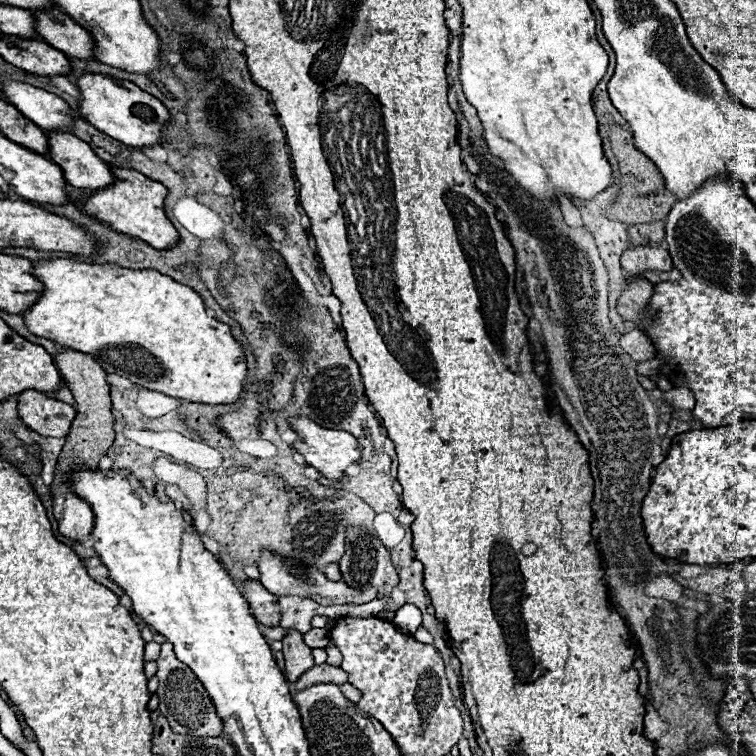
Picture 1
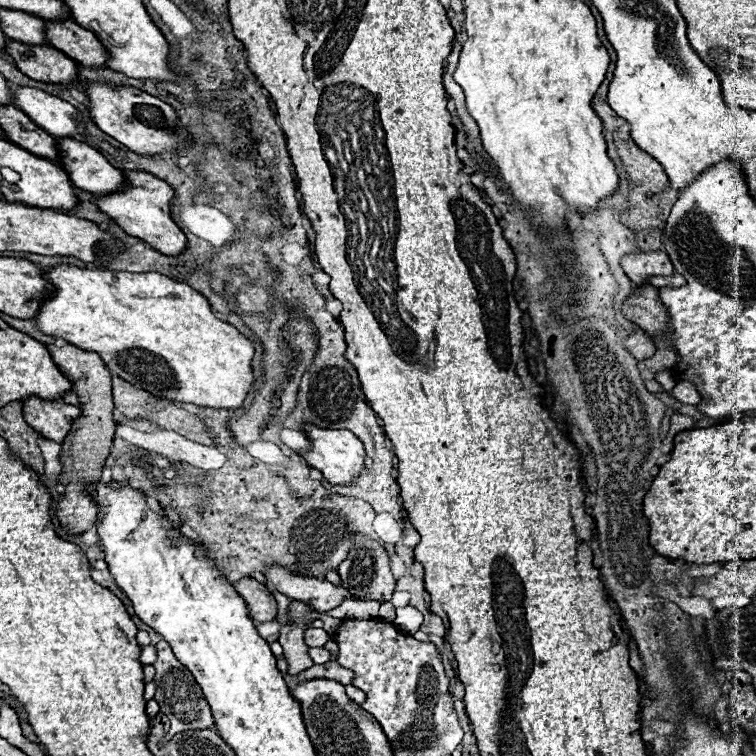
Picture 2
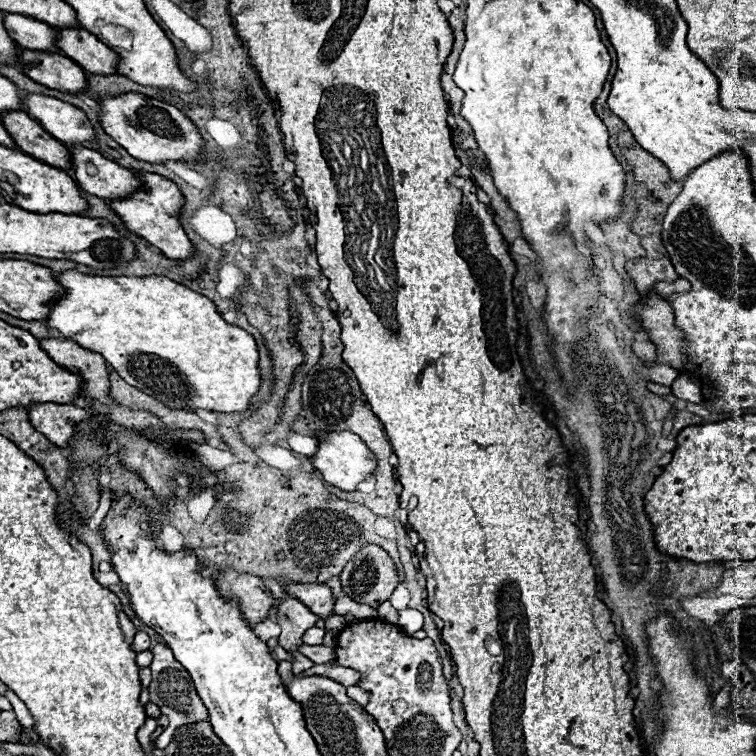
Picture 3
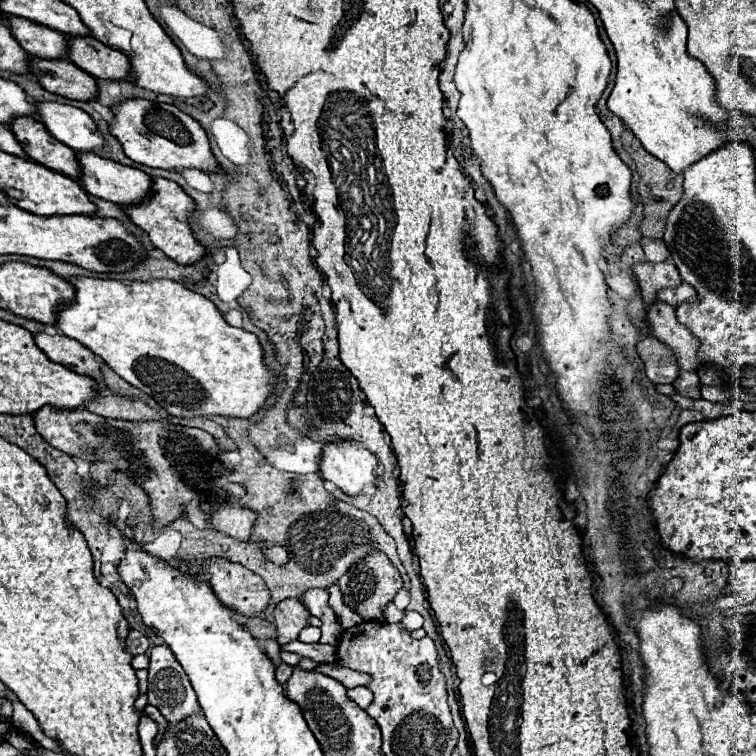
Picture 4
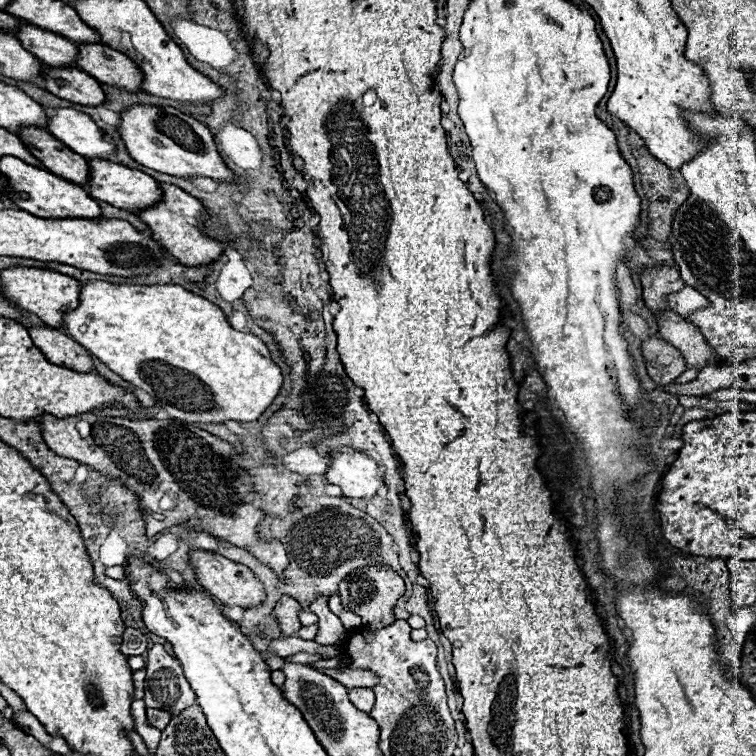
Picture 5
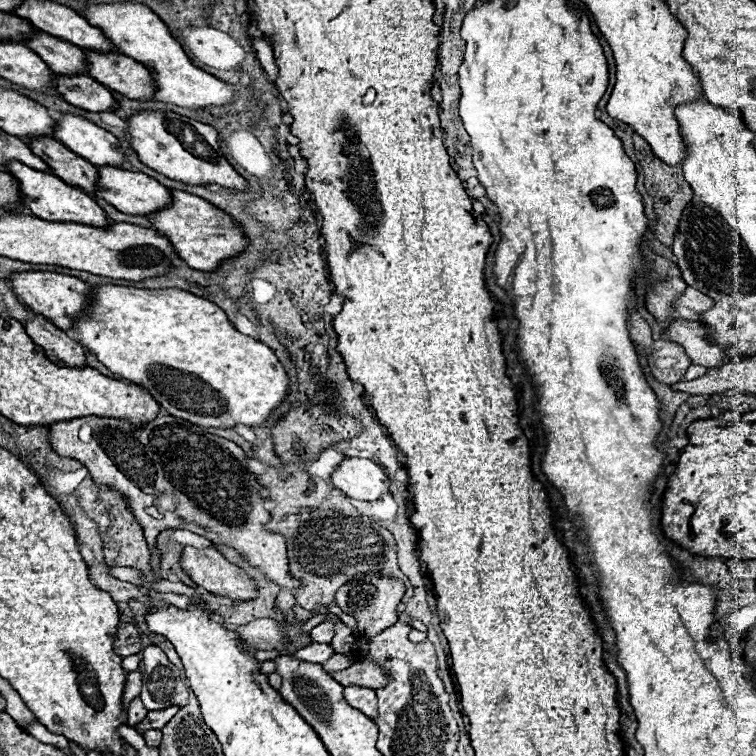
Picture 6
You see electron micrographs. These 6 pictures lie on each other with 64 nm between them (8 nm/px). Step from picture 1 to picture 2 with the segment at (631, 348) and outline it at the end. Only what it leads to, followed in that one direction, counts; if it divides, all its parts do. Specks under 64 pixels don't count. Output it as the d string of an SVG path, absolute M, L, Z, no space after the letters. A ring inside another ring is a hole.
M636 330L634 334L630 334L626 338L624 346L632 352L632 356L638 361L652 358L654 356L654 350L656 350L652 338L644 330Z

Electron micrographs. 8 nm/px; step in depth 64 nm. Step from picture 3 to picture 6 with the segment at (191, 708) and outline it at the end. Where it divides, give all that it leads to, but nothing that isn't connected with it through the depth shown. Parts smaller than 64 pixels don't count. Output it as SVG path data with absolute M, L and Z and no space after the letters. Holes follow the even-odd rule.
M146 646L140 652L144 666L142 702L148 710L162 710L174 704L188 704L188 690L178 676L178 668L168 662L158 646Z

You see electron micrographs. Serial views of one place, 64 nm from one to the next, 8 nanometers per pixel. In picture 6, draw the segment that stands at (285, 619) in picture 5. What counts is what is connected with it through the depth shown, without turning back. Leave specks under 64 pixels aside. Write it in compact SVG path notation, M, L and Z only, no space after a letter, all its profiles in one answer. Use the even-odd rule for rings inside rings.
M170 414L148 422L140 430L136 430L132 424L122 422L122 420L96 418L96 416L76 418L70 422L58 422L58 424L48 426L48 430L50 430L52 448L60 456L74 458L74 460L82 462L90 470L92 480L96 484L104 484L104 486L120 492L120 496L126 500L132 514L136 514L136 520L140 520L144 534L146 534L146 540L148 540L148 548L156 546L156 536L168 528L190 530L194 534L208 538L214 544L234 548L252 566L260 568L260 572L268 580L272 580L280 586L276 606L282 610L282 614L288 620L294 618L292 608L296 606L296 600L294 600L292 590L300 588L300 580L296 580L290 574L290 562L286 556L286 538L282 534L266 530L266 524L270 520L270 512L264 508L264 498L260 496L262 488L254 488L254 496L250 496L250 490L246 486L248 478L252 476L246 470L248 456L238 444L234 444L226 438L214 436L214 434L206 432L206 428L190 424L190 422L180 420L176 416L170 416ZM82 424L88 424L94 432L94 440L88 444L78 438L78 430Z

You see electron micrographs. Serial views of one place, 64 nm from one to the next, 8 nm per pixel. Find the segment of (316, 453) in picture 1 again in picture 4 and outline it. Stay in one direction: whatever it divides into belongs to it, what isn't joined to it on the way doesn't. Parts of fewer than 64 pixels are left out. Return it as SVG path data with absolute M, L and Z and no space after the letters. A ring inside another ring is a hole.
M334 442L322 450L320 474L344 494L358 496L364 486L376 486L376 466L376 456L366 448L360 448L354 442Z

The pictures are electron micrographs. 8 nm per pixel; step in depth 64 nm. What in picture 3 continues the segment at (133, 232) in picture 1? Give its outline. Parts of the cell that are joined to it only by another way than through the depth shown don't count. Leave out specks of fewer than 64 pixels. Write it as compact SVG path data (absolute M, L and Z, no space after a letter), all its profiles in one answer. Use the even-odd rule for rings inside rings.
M140 172L140 176L144 182L142 190L138 190L132 198L108 200L110 208L118 212L118 216L124 220L128 230L146 238L152 246L160 248L164 256L172 256L172 260L180 260L180 258L188 260L188 256L194 256L194 246L178 220L178 214L184 206L182 192L176 188L176 184L172 184L170 180L164 180L162 176L148 174L148 172Z

